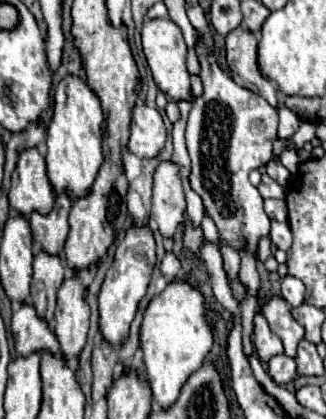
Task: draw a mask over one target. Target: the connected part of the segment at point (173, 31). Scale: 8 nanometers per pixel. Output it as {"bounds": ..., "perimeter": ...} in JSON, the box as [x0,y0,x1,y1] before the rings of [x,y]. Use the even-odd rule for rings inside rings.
{"bounds":[141,20,193,102],"perimeter":[[[147,20],[141,30],[141,40],[143,40],[143,52],[147,58],[147,64],[151,68],[153,80],[161,92],[165,92],[169,98],[175,102],[179,100],[189,100],[193,102],[191,96],[191,86],[189,86],[189,72],[185,68],[185,56],[187,56],[187,46],[183,42],[183,34],[179,26],[171,20]]]}

